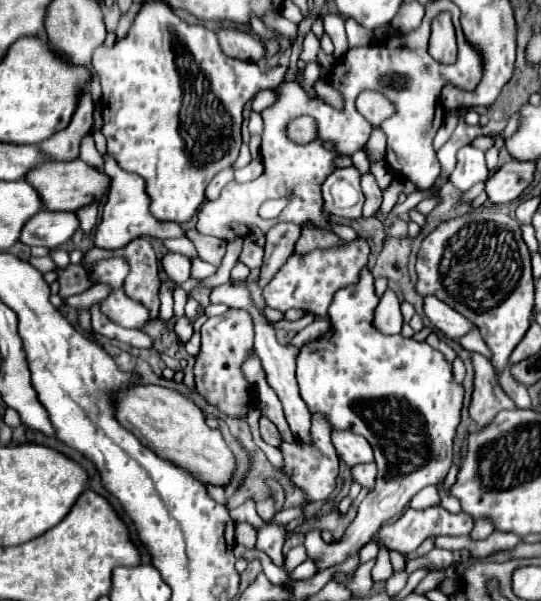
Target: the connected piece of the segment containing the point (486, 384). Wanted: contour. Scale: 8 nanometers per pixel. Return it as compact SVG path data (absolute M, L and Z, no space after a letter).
M471 353L474 367L473 393L469 415L479 425L485 427L493 421L493 417L503 409L513 409L515 403L505 395L505 391L495 383L493 365L481 353Z

